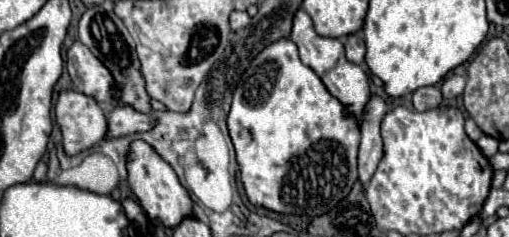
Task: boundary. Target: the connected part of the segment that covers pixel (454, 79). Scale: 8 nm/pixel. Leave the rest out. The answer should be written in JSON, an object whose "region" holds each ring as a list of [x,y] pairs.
{"region":[[[450,75],[444,79],[442,83],[442,95],[446,99],[456,99],[464,93],[464,85],[466,85],[466,79],[460,77],[460,75]]]}

